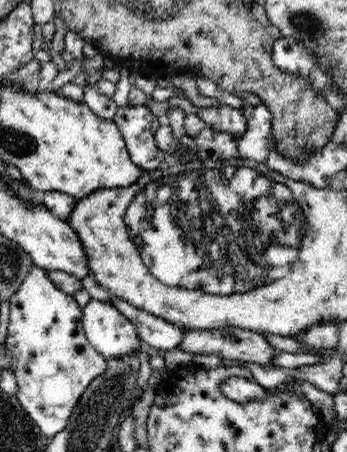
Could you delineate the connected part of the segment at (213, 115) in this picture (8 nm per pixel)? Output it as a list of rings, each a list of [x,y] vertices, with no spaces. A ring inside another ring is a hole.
[[[232,106],[195,107],[195,114],[205,122],[205,128],[212,129],[215,134],[233,133],[240,135],[247,128],[247,121],[243,113]]]

